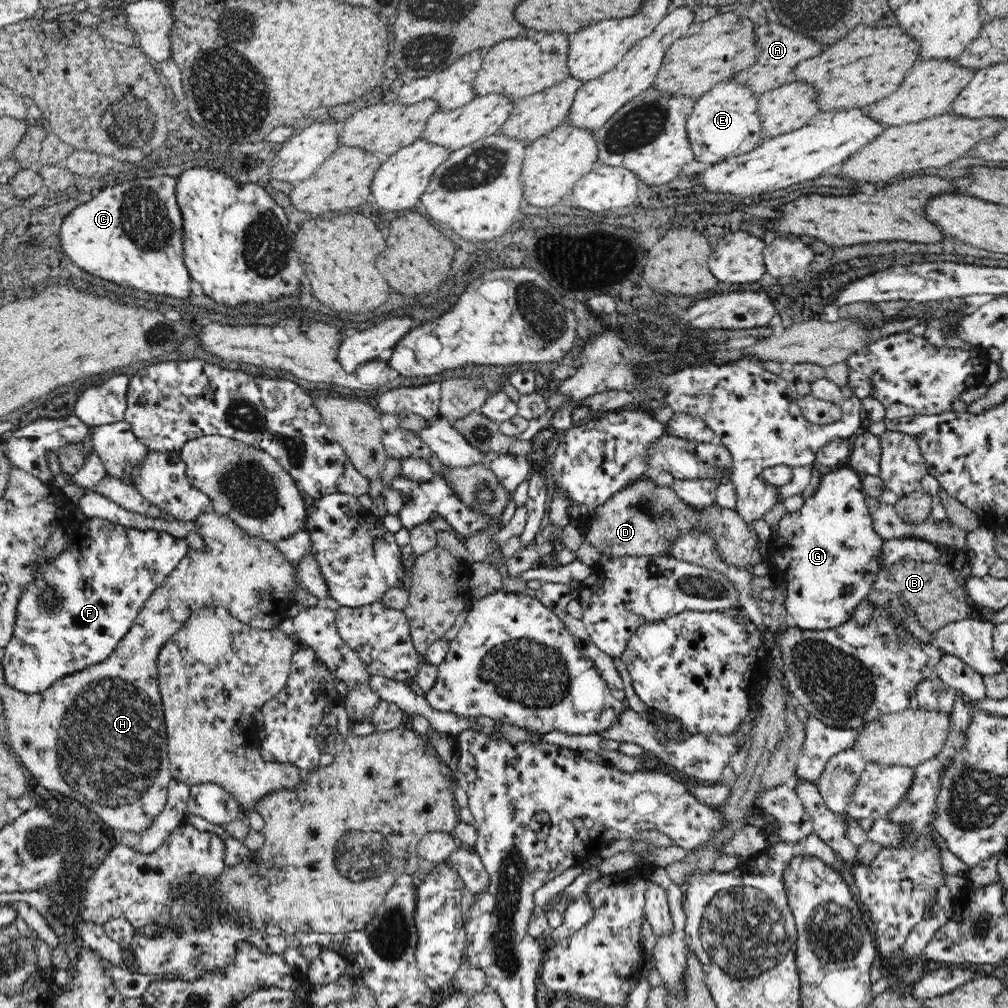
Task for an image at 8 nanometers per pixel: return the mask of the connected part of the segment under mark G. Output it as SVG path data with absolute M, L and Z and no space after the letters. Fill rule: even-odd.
M847 465L822 474L817 490L804 501L800 510L784 515L777 532L768 540L770 553L787 562L771 569L778 583L787 586L785 607L791 623L800 631L824 631L847 624L855 616L856 608L867 600L872 584L882 570L880 550L884 540L874 530L862 478L858 471Z

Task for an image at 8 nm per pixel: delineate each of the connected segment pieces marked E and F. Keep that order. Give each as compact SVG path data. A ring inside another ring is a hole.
M726 80L708 90L700 100L696 100L692 116L688 116L686 133L693 159L704 164L714 164L731 156L750 152L760 144L760 120L756 116L756 96L746 87Z
M88 517L88 521L80 528L78 537L72 539L70 547L65 549L57 560L54 560L54 564L42 564L40 566L37 580L24 592L20 602L18 602L19 614L15 621L14 633L12 634L12 640L8 642L8 646L5 646L5 655L2 661L5 684L25 694L41 694L51 688L52 684L58 682L60 678L75 672L82 672L85 668L104 662L116 650L120 640L133 628L135 619L138 612L140 612L139 610L143 608L144 602L152 596L152 592L157 590L158 586L164 583L168 573L178 566L180 560L188 555L188 550L189 546L186 538L170 535L166 531L137 529L102 518Z

